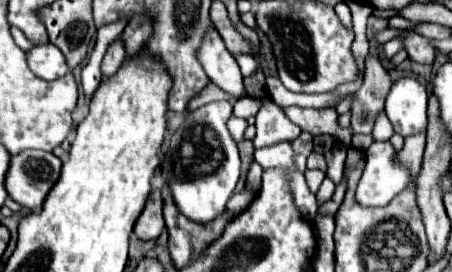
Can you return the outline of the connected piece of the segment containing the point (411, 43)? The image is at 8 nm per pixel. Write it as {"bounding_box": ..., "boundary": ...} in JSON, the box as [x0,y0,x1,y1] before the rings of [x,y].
{"bounding_box":[403,32,435,64],"boundary":[[[403,32],[405,38],[405,50],[409,52],[409,58],[419,64],[433,64],[435,62],[435,48],[429,38],[423,38],[413,32]]]}

